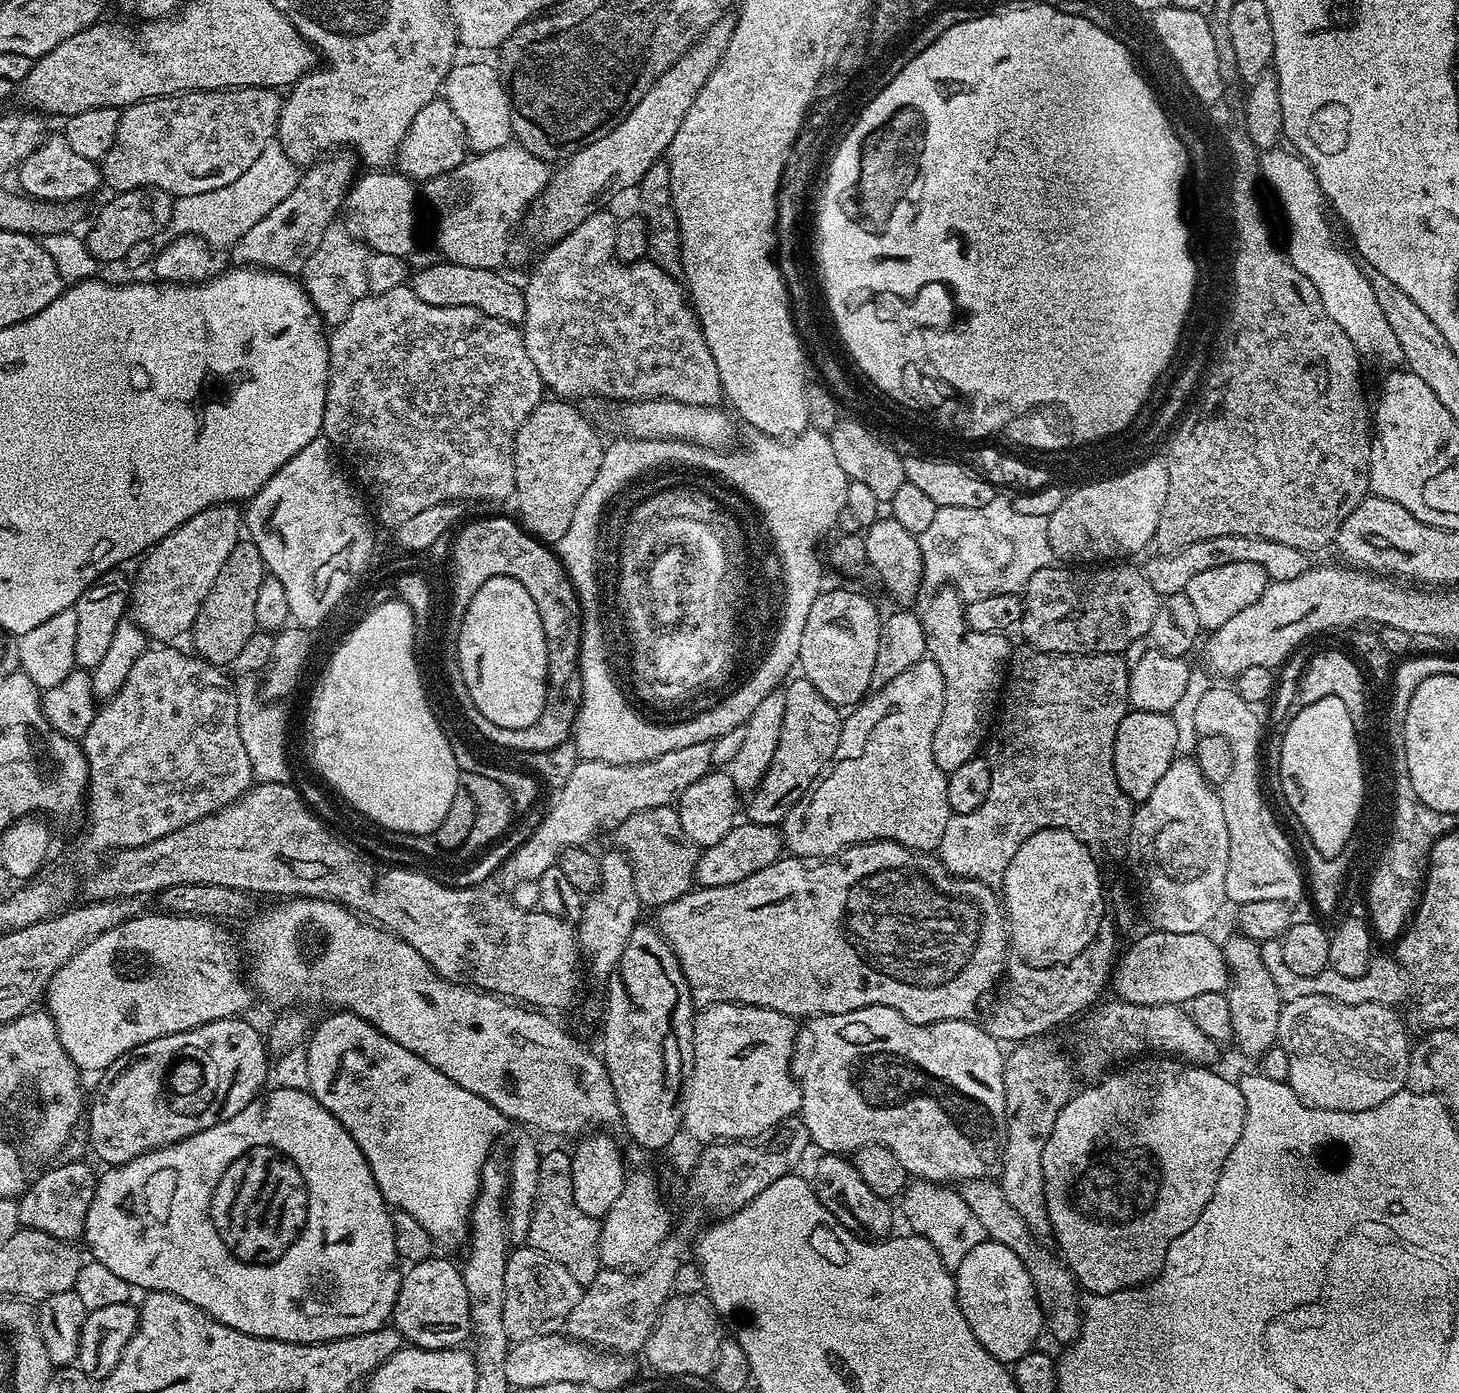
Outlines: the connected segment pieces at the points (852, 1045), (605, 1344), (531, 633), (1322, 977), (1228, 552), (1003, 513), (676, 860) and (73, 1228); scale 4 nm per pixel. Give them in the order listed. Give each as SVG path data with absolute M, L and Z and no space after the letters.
M866 1006L862 1010L854 1010L846 1014L834 1014L833 1016L814 1016L805 1019L799 1025L796 1033L796 1048L792 1051L792 1075L796 1077L797 1084L800 1085L800 1110L799 1117L803 1120L806 1130L810 1134L812 1144L820 1147L819 1150L824 1154L854 1154L859 1148L865 1148L871 1144L882 1146L894 1154L902 1162L902 1166L908 1171L909 1177L917 1180L928 1180L932 1184L947 1185L949 1182L963 1182L965 1180L990 1180L999 1177L1002 1170L1002 1154L1004 1153L1004 1140L1006 1138L1006 1090L1004 1089L1004 1057L1005 1053L1000 1052L1002 1048L1001 1041L995 1040L988 1032L984 1031L979 1023L972 1020L943 1020L942 1022L933 1022L932 1024L915 1024L906 1018L898 1010L890 1006Z
M673 1231L668 1239L660 1245L651 1263L643 1270L631 1272L619 1268L604 1268L594 1278L594 1282L581 1291L578 1306L574 1306L574 1310L570 1310L570 1314L566 1317L567 1335L571 1339L587 1342L593 1348L621 1354L639 1353L648 1340L652 1328L656 1325L656 1319L660 1317L661 1308L673 1295L674 1274L680 1269L682 1263L680 1255L683 1254L687 1244L689 1247L690 1240L687 1240L682 1233Z
M491 576L482 582L462 618L457 662L466 688L470 690L470 698L486 722L494 722L496 728L508 730L531 728L538 722L548 693L548 643L542 630L542 618L538 618L538 606L534 606L534 598L530 598L530 590L526 590L522 582L509 576Z
M1266 940L1260 944L1262 962L1266 962L1266 970L1274 977L1274 986L1278 986L1281 1001L1287 1002L1306 998L1307 996L1321 996L1347 1004L1387 1004L1400 1006L1404 999L1410 996L1410 981L1408 971L1404 965L1397 962L1391 955L1377 955L1368 964L1368 972L1358 978L1346 978L1346 974L1338 974L1338 970L1327 967L1313 976L1294 974L1290 966L1286 966L1286 958L1282 958L1282 943L1280 940Z
M1222 534L1205 540L1192 540L1185 548L1172 552L1169 556L1156 556L1142 571L1148 577L1150 586L1154 586L1157 596L1163 598L1187 589L1190 578L1202 574L1202 570L1214 570L1214 566L1226 566L1230 562L1254 562L1266 570L1271 582L1290 582L1290 578L1298 578L1310 566L1309 553L1298 550L1294 546L1285 546L1282 542L1274 542L1270 538L1258 538L1246 534Z
M997 494L990 502L986 502L986 506L937 508L932 525L922 530L918 538L923 583L932 588L953 584L964 595L965 601L990 598L993 594L1019 593L1034 573L1053 563L1054 555L1047 536L1047 526L1048 521L1043 516L1022 514L1014 510L1011 499L1004 494Z
M675 807L651 808L638 814L630 814L615 829L614 835L619 847L632 864L634 886L645 909L659 910L666 902L682 898L692 891L696 878L696 863L702 851L682 830L680 813Z
M72 1160L69 1164L60 1164L49 1172L44 1172L36 1181L25 1187L18 1200L18 1218L25 1228L42 1230L42 1234L50 1234L59 1240L76 1242L84 1235L86 1214L90 1210L90 1202L94 1202L97 1173L92 1173L88 1164L80 1160Z

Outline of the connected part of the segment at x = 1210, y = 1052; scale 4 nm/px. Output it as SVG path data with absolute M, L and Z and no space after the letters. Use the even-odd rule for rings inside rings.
M1115 998L1109 1000L1109 1004L1101 1003L1087 1013L1088 1021L1084 1024L1084 1049L1080 1052L1080 1060L1086 1067L1103 1073L1103 1068L1115 1060L1128 1062L1139 1057L1144 1047L1148 1047L1152 1051L1149 1053L1152 1054L1181 1056L1184 1062L1192 1066L1215 1065L1218 1051L1216 1041L1202 1034L1200 1027L1183 1007L1174 1004L1142 1006Z

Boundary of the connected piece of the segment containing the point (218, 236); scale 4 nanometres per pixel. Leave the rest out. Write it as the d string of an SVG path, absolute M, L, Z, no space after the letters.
M270 143L239 178L230 182L230 186L222 186L222 190L206 190L206 194L175 197L170 220L158 235L159 243L168 244L175 236L201 236L213 249L231 249L254 222L266 218L266 214L294 190L300 178L298 165L282 150L280 143Z

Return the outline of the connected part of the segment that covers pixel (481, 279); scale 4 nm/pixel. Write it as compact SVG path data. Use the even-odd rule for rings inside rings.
M439 262L424 268L416 277L411 277L410 287L422 302L430 302L430 306L474 306L484 314L494 318L502 318L507 324L523 325L526 318L526 298L523 287L512 280L507 280L503 271L478 266L462 266Z

